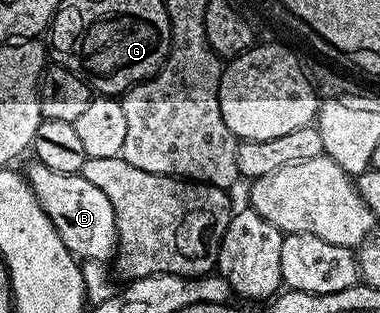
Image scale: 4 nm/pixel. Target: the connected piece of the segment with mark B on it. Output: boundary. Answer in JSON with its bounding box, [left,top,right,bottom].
[23,160,117,262]

